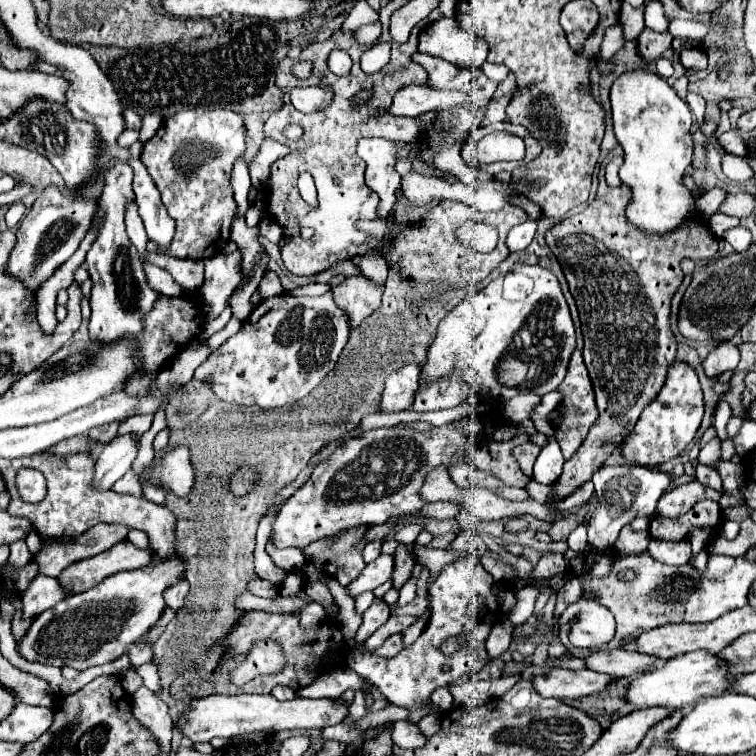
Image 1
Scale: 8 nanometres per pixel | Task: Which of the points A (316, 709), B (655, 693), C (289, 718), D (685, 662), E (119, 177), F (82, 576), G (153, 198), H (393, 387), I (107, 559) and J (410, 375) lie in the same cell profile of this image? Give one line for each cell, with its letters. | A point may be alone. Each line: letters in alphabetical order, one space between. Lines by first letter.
A C
B D
E
F I
G
H J

